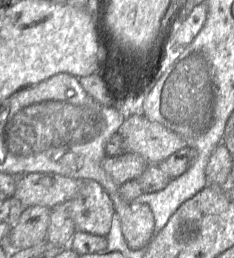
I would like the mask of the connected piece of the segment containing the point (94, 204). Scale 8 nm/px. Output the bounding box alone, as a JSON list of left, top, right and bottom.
[66,180,116,236]

